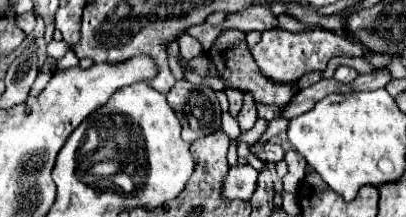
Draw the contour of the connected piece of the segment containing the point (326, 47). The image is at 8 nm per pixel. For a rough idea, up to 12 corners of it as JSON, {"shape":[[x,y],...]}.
{"shape":[[323,29],[262,34],[252,48],[264,76],[296,82],[362,46]]}

